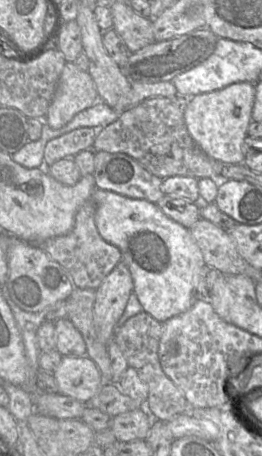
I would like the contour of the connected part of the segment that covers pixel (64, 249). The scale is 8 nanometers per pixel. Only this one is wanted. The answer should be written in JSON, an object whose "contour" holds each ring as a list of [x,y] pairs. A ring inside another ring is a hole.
{"contour":[[[92,200],[86,201],[75,216],[73,229],[64,236],[46,240],[40,246],[70,276],[73,285],[80,289],[96,290],[105,277],[112,272],[122,260],[121,251],[105,241],[95,225],[96,205]]]}

